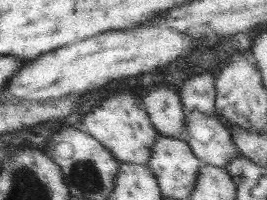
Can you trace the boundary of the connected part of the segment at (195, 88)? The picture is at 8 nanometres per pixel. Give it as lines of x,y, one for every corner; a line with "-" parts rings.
199,74
185,80
179,88
180,101
187,110
202,112
207,116
218,115
216,112
214,88
215,74

